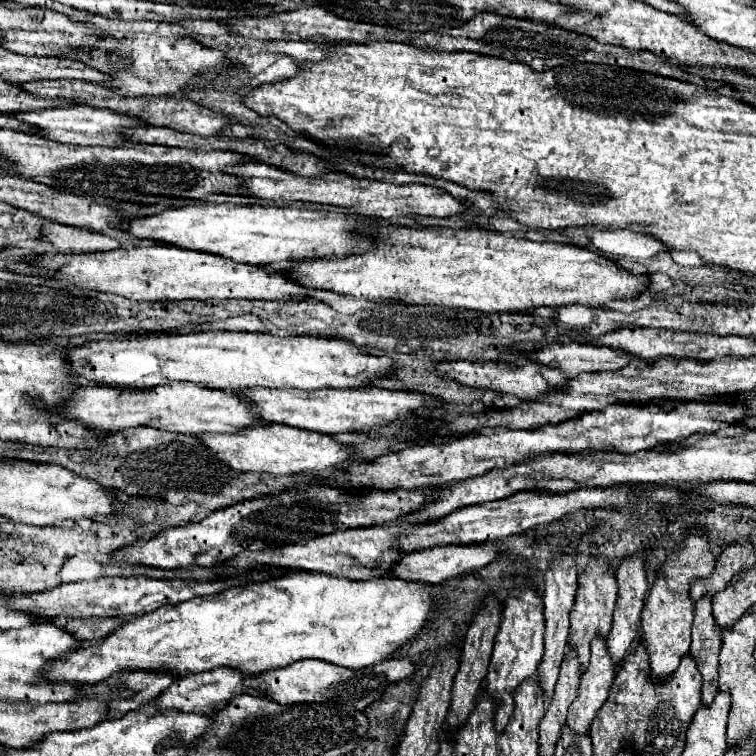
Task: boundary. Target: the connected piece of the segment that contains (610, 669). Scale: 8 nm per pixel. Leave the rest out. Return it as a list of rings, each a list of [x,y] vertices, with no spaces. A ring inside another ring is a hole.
[[[595,636],[591,642],[591,662],[587,670],[581,674],[581,682],[577,688],[577,698],[569,706],[567,726],[581,734],[587,732],[597,710],[607,700],[609,688],[615,678],[615,664],[607,650],[607,640],[603,636]]]

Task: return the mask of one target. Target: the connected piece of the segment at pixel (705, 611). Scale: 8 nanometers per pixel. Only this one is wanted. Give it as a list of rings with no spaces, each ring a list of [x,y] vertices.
[[[701,596],[695,604],[695,618],[691,628],[691,654],[697,662],[697,668],[703,676],[703,688],[701,698],[703,704],[711,704],[717,690],[717,656],[721,648],[721,636],[717,634],[719,626],[711,612],[711,596]]]

